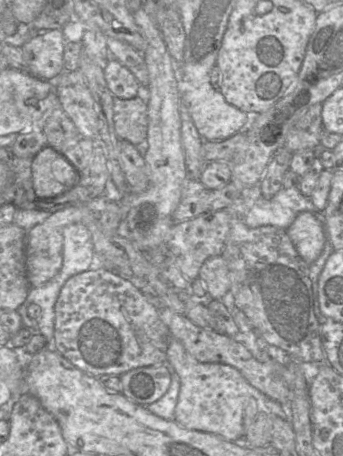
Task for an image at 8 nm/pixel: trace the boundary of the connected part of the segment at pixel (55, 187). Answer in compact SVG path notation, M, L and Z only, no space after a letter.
M49 145L43 147L31 163L32 183L38 199L48 199L64 194L76 186L81 173Z

